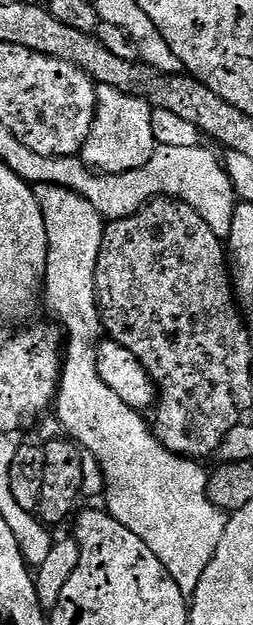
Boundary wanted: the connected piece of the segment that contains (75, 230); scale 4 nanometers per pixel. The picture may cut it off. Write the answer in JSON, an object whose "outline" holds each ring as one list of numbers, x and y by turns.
{"outline":[[37,185,34,190,47,232,45,305,47,301,52,315,56,317,54,320,65,330,65,360,57,390,59,421,65,428,75,432,74,440,84,450,96,457,106,485,106,512,117,519,117,523,129,527,129,531,133,531,133,535,137,535,137,539,141,539,141,543,145,543,145,547,149,547,149,551,161,559,165,571,173,575,173,583,181,587,181,595,190,599,197,589,197,583,201,581,201,575,205,573,205,567,209,567,209,559,213,559,217,551,217,543,221,543,221,535,225,535,228,514,218,509,209,499,208,470,203,470,198,460,178,457,166,449,156,437,154,428,148,422,147,425,143,422,144,414,138,409,130,409,99,378,95,351,104,327,99,311,99,296,95,294,95,272,99,266,99,253,103,250,104,217,80,193,60,185]]}

